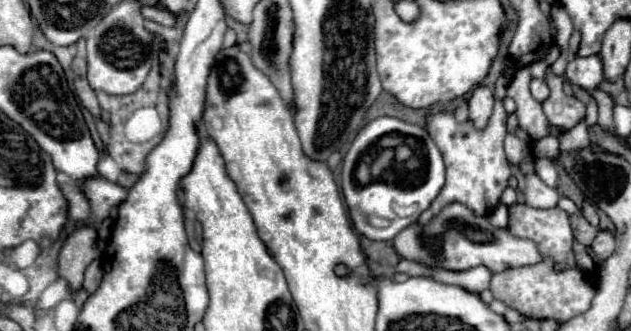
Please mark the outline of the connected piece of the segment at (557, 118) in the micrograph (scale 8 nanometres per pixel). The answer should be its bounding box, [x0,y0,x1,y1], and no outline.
[542,70,586,130]

